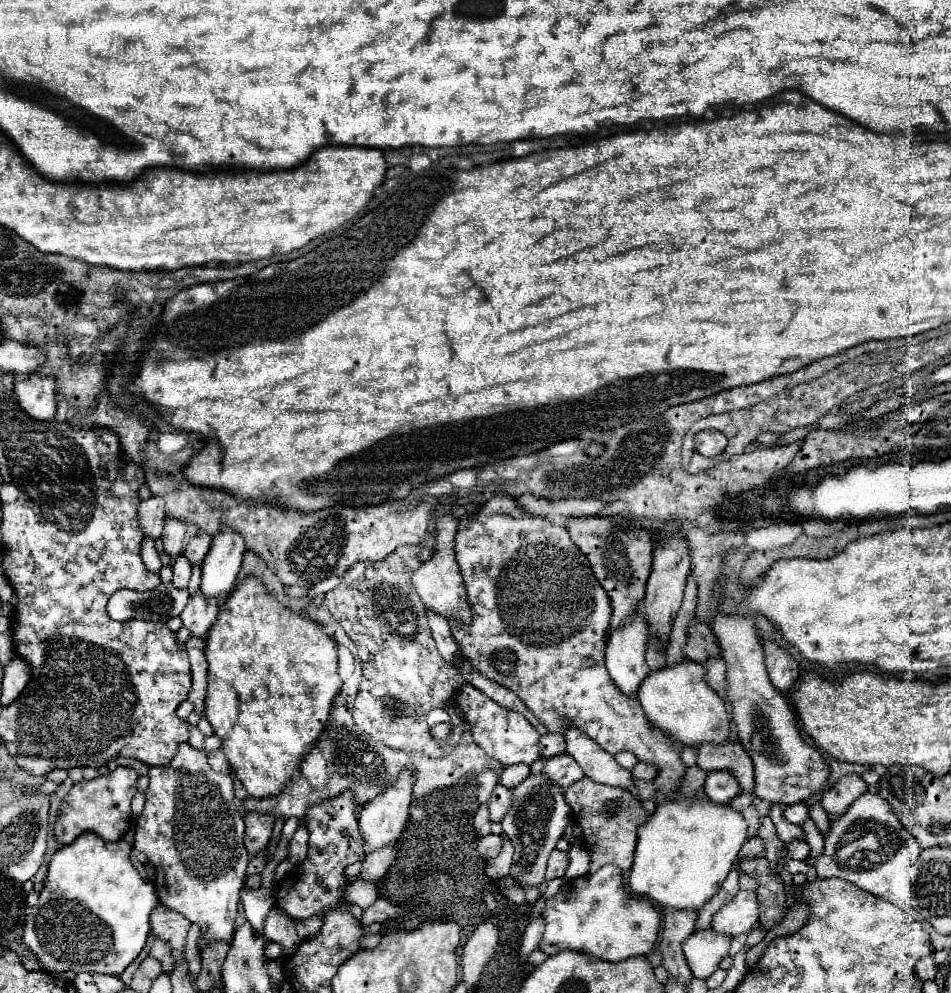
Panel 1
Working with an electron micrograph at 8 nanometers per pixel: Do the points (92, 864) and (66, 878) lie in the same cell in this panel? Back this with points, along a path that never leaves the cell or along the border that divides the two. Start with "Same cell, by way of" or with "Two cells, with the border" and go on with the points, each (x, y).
Same cell, by way of (79, 872)

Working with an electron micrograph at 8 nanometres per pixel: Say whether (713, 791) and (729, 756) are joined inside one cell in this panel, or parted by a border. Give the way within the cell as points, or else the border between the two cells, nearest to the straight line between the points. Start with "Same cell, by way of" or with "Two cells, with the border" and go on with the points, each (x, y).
Two cells, with the border (708, 773), (716, 770), (729, 770), (730, 772), (733, 772), (736, 775), (736, 780), (737, 783), (739, 783), (741, 791)

